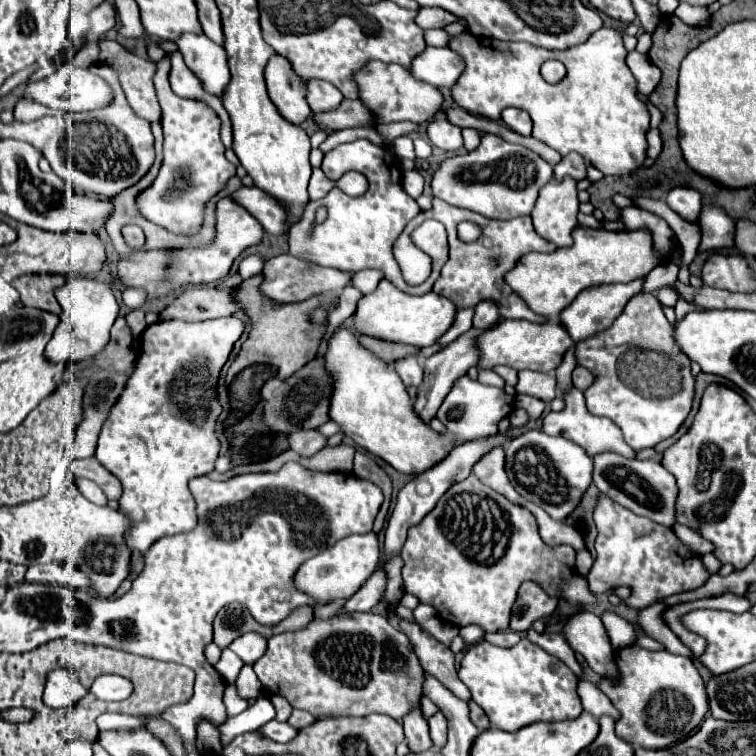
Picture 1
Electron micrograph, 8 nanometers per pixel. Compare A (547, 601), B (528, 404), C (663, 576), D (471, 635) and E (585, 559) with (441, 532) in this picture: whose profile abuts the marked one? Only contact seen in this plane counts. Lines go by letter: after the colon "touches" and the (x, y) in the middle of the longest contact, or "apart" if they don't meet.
A: touches (517, 593)
B: apart
C: touches (588, 586)
D: touches (477, 624)
E: touches (575, 566)

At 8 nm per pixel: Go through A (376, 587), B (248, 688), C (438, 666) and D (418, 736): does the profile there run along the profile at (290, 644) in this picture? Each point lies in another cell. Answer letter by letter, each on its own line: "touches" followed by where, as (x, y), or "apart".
A: touches (353, 613)
B: touches (258, 679)
C: touches (412, 649)
D: touches (408, 712)

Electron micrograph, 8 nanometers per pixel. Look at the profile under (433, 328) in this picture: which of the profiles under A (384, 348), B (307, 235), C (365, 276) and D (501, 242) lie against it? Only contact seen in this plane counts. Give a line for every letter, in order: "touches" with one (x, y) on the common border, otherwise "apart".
A: touches (389, 340)
B: touches (404, 291)
C: touches (375, 289)
D: touches (445, 297)

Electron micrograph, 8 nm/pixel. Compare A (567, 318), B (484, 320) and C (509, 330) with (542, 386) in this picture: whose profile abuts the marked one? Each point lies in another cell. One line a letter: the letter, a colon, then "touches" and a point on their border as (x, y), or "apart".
A: apart
B: apart
C: touches (536, 370)

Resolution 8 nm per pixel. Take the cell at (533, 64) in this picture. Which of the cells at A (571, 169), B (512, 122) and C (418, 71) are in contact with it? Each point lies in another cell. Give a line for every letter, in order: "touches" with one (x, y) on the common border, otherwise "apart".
A: touches (576, 153)
B: touches (524, 111)
C: touches (462, 61)

